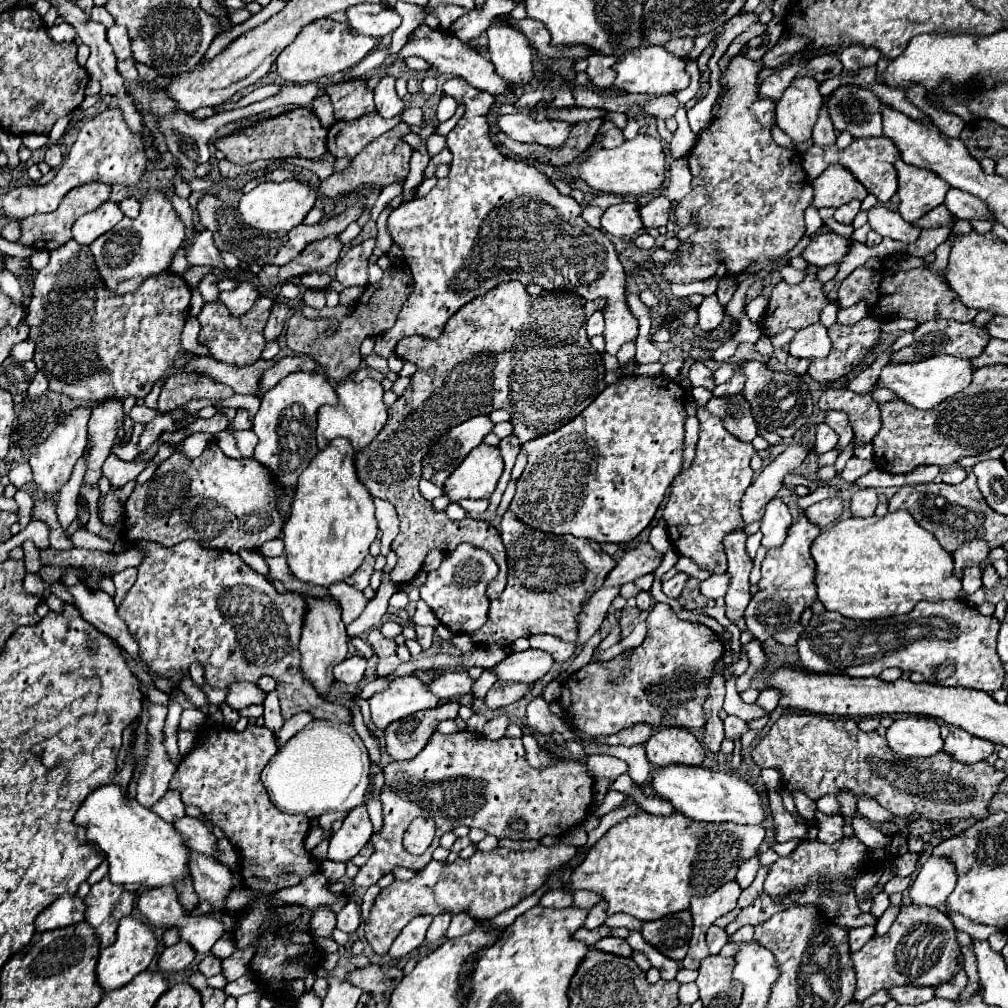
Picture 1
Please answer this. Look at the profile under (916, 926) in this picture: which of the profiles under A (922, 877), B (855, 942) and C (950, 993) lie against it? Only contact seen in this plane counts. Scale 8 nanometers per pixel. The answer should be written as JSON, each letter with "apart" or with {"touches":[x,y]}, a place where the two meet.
{"A":{"touches":[925,905]},"B":{"touches":[863,944]},"C":{"touches":[950,979]}}

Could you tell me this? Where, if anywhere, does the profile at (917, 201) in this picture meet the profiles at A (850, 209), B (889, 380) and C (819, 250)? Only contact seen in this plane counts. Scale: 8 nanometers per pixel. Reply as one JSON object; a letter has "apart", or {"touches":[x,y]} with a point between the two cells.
{"A":"apart","B":"apart","C":"apart"}

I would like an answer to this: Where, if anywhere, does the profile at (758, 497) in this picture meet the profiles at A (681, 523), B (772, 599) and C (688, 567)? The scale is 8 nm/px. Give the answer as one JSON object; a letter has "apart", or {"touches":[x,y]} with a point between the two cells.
{"A":{"touches":[741,498]},"B":"apart","C":"apart"}

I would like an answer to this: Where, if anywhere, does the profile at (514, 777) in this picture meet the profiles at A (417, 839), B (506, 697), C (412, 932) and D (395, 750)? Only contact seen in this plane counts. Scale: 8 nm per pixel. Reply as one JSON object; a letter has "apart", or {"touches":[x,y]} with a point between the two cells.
{"A":{"touches":[407,830]},"B":"apart","C":"apart","D":{"touches":[419,752]}}

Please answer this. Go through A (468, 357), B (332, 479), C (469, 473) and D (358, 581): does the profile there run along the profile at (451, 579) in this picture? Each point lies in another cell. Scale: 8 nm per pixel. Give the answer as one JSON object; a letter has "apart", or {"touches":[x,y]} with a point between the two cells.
{"A":{"touches":[488,554]},"B":"apart","C":"apart","D":"apart"}

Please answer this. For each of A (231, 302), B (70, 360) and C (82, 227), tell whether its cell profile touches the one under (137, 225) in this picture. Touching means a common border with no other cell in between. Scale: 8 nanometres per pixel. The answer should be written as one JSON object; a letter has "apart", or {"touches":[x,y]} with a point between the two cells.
{"A":"apart","B":{"touches":[106,283]},"C":{"touches":[107,230]}}

